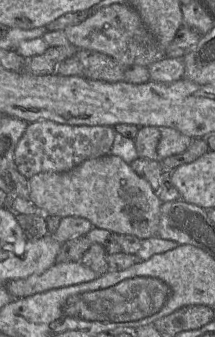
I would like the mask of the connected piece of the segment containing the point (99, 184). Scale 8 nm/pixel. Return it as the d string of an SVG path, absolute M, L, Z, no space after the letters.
M112 153L83 161L66 172L41 172L29 178L29 200L39 212L59 217L76 216L89 220L94 227L120 235L134 235L141 240L157 236L162 200L147 180L140 177L119 156Z

